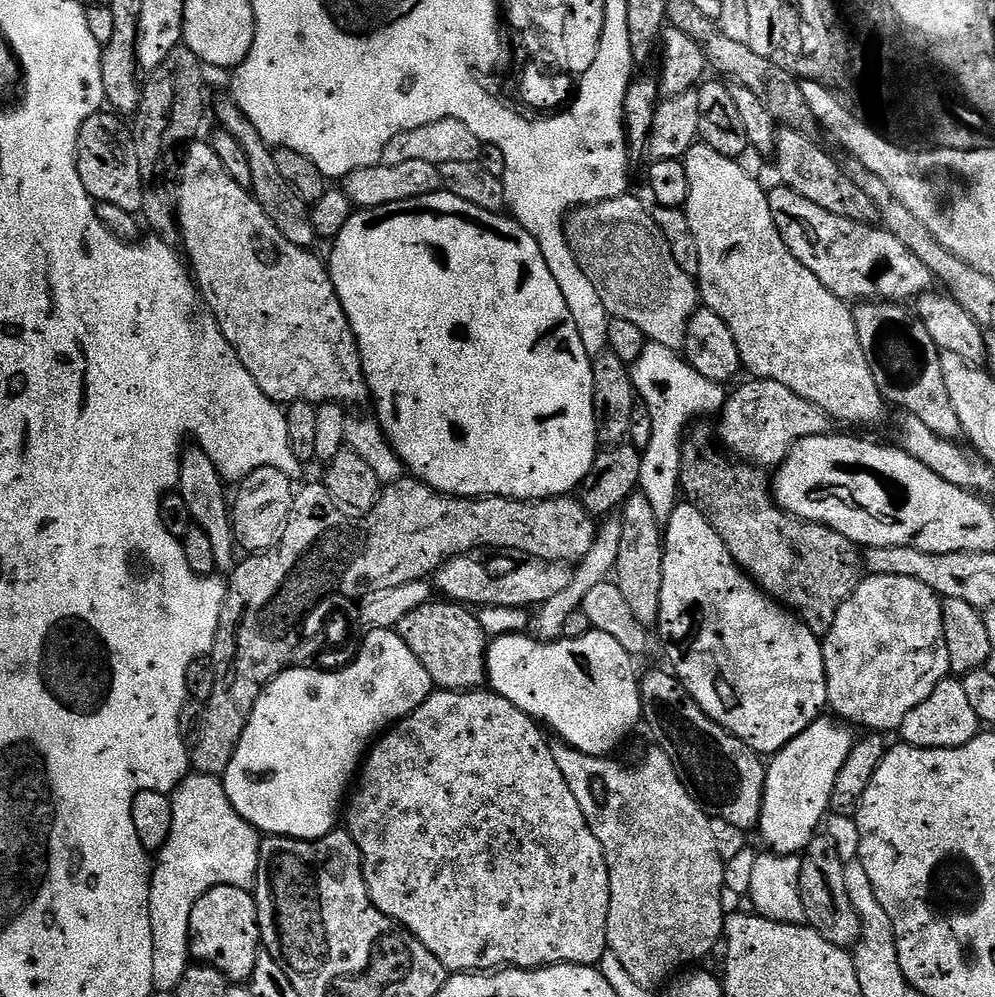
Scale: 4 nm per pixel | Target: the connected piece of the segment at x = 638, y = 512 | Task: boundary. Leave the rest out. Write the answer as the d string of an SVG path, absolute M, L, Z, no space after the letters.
M636 490L623 503L618 512L622 526L622 542L618 546L618 562L614 573L614 583L621 588L627 605L633 610L638 622L652 626L659 621L662 602L662 566L664 565L664 533L658 518L654 518L654 508L643 492Z

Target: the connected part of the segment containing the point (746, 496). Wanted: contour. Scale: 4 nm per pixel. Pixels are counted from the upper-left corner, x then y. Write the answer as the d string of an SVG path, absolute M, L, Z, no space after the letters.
M697 423L684 441L684 453L680 459L683 495L708 519L710 526L714 526L718 538L726 542L726 550L730 550L736 559L736 565L743 568L763 592L795 614L814 635L821 638L827 636L834 626L834 618L838 618L838 610L852 597L852 591L865 575L861 549L833 528L811 524L809 520L800 520L782 511L775 502L769 473L751 462L737 462L721 451L714 443L713 429L711 432L704 424L707 423Z

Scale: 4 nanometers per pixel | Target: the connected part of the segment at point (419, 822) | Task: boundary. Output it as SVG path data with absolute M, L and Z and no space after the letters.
M436 690L426 703L387 729L371 745L359 769L354 791L346 804L346 831L354 838L364 859L364 877L370 898L382 914L413 932L418 942L422 942L422 946L426 946L426 950L430 950L430 954L434 954L434 958L438 958L449 973L484 974L507 967L548 968L552 964L596 966L604 952L606 956L609 951L610 874L604 851L594 830L588 825L586 814L582 814L582 806L578 806L578 798L570 794L570 786L566 786L566 778L562 778L558 762L554 762L550 740L540 731L541 725L527 716L519 703L502 698L497 692Z

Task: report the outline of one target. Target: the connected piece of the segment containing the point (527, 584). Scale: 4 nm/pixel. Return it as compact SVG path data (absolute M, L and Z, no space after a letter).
M475 555L455 556L452 560L447 560L434 577L435 587L441 597L452 602L459 602L465 606L476 606L472 604L501 604L504 608L529 608L535 609L541 604L550 602L550 598L556 597L561 590L566 590L572 581L573 569L564 562L549 562L546 560L534 560L531 558L521 559L521 564L516 564L513 568L508 568L505 572L488 572L488 568L480 560L475 560Z

